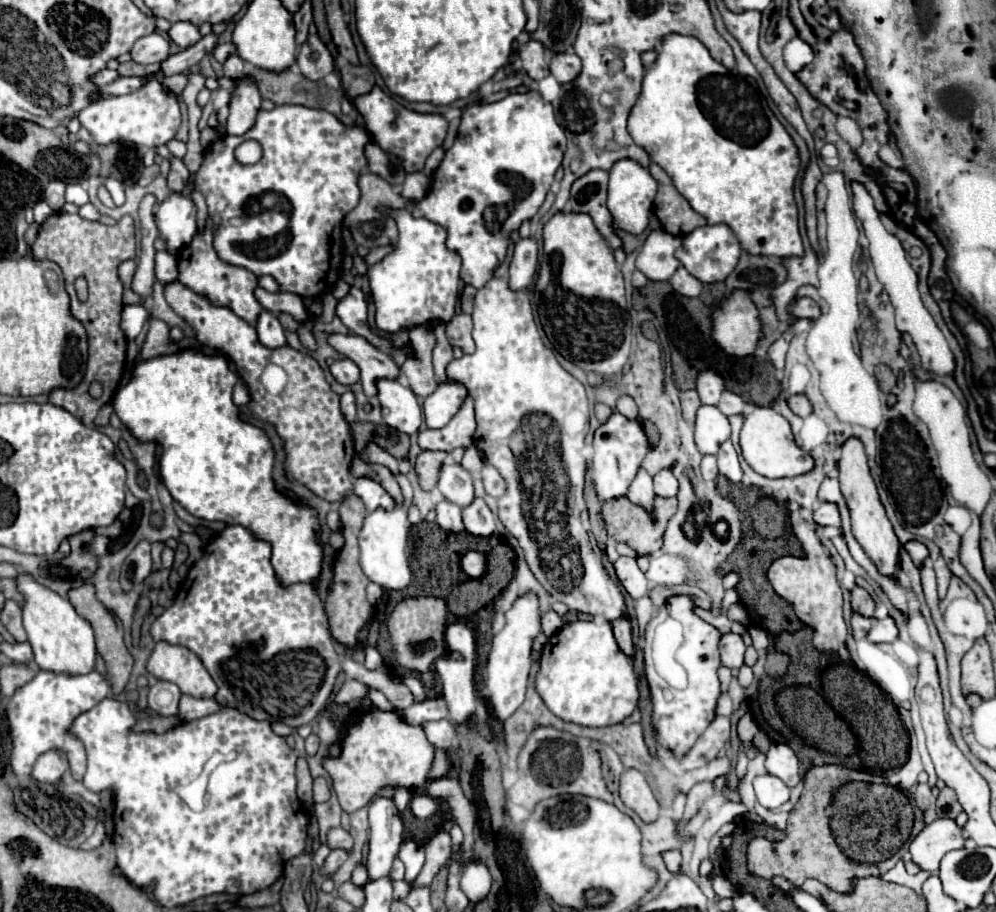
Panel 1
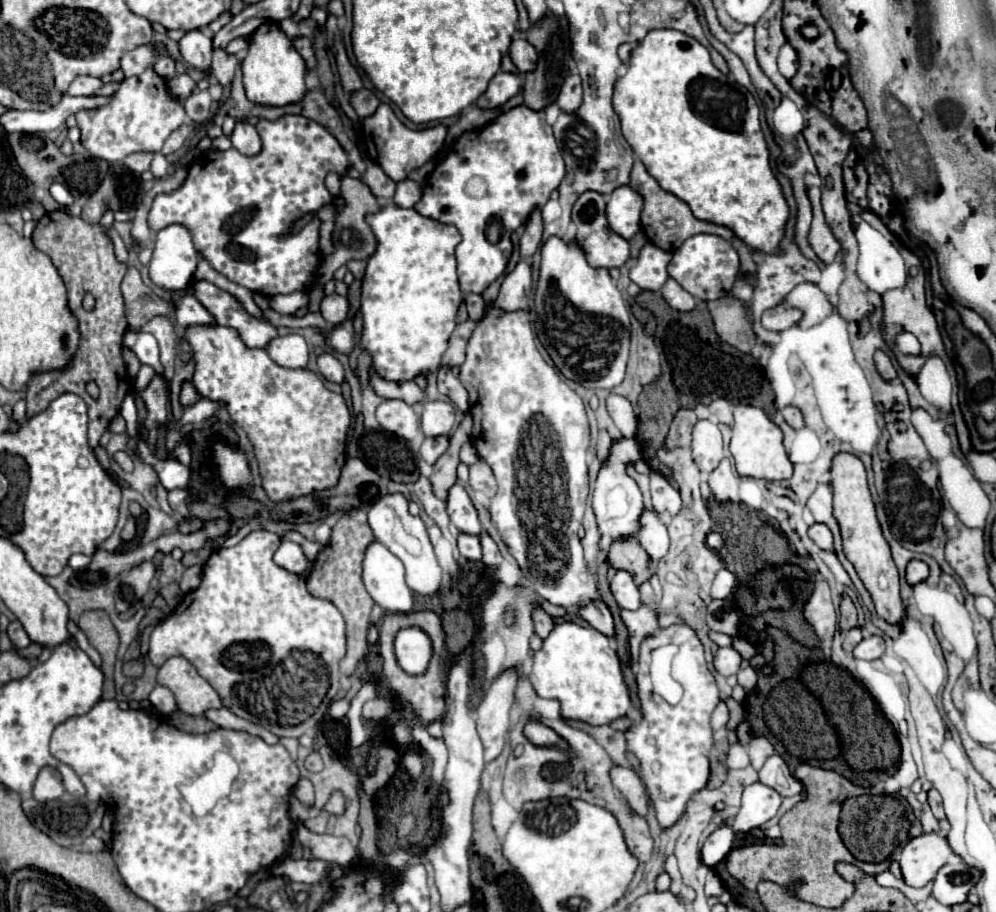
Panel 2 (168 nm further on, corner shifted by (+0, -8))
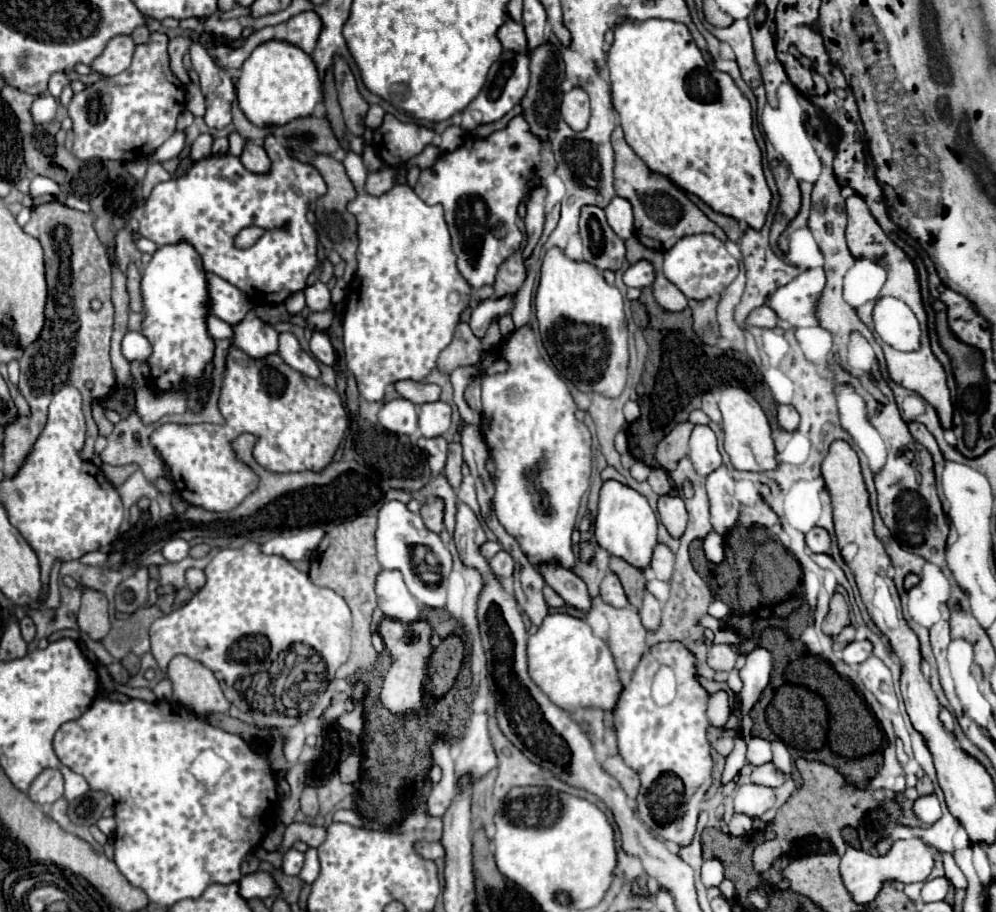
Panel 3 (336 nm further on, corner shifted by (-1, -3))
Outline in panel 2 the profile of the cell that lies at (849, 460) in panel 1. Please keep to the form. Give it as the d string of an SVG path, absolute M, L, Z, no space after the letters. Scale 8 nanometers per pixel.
M840 452L834 456L832 462L832 492L834 492L834 516L840 524L844 552L848 560L854 564L860 580L864 582L866 590L872 594L872 600L876 604L878 616L888 620L890 624L900 622L904 616L904 604L900 598L900 582L898 582L898 568L892 560L890 546L886 538L882 536L874 502L868 490L866 480L866 468L860 462L858 456Z

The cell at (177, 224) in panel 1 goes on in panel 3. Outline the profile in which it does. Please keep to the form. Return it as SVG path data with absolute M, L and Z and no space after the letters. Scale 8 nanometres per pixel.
M189 243L159 247L143 271L141 295L141 333L153 345L153 353L147 359L153 385L161 391L171 391L183 381L193 387L201 385L205 379L205 367L215 355L215 341L207 331L209 295L199 253Z

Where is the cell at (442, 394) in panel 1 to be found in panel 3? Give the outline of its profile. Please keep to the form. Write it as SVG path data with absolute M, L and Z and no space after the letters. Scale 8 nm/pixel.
M443 401L425 403L419 407L419 429L423 437L443 435L451 425L451 407Z

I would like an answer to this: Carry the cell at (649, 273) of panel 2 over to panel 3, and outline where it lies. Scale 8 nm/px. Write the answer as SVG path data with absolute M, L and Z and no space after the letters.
M637 261L635 265L631 265L625 273L623 273L623 283L627 287L649 287L655 281L655 269L649 261Z

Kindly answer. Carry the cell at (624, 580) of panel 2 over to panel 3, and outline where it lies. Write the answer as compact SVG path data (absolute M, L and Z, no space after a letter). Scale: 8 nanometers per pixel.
M607 573L605 575L605 579L599 585L599 595L611 607L627 607L629 605L627 597L623 593L623 587L621 587L621 583L619 583L615 573Z

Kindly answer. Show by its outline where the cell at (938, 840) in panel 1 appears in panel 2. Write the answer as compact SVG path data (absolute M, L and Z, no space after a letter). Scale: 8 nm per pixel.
M940 832L922 834L912 838L900 852L900 868L904 882L914 888L922 888L934 880L936 872L948 862L954 852L946 836Z

